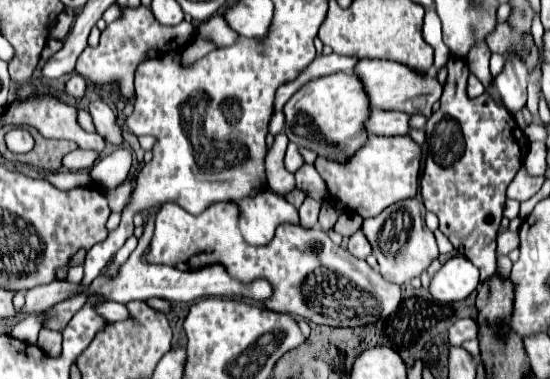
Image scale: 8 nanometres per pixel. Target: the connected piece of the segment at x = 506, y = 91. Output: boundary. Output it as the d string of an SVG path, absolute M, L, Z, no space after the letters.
M508 55L504 71L494 79L494 87L510 113L518 113L526 105L528 75L528 67L524 67L524 63L516 63L516 59Z

